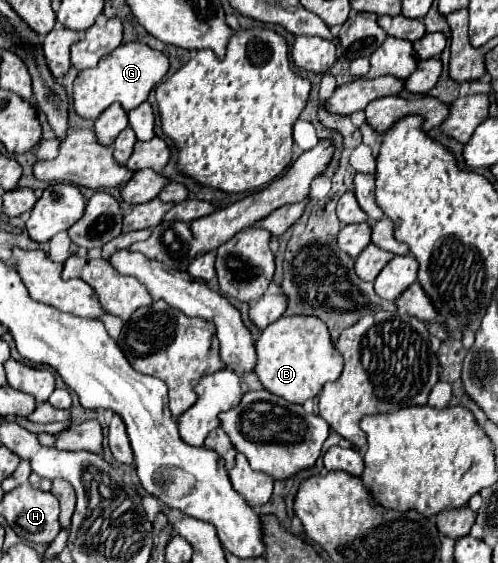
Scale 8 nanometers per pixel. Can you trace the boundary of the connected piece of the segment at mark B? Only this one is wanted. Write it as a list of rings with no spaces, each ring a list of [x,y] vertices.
[[[284,315],[270,323],[256,343],[256,353],[258,363],[254,371],[262,385],[290,403],[304,403],[306,399],[316,397],[326,381],[336,381],[340,377],[344,367],[328,327],[314,315]]]

